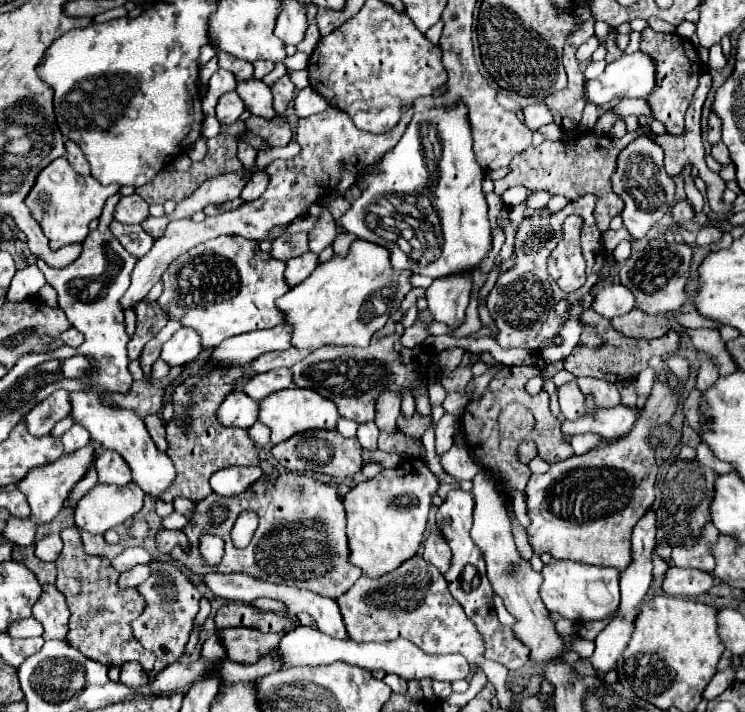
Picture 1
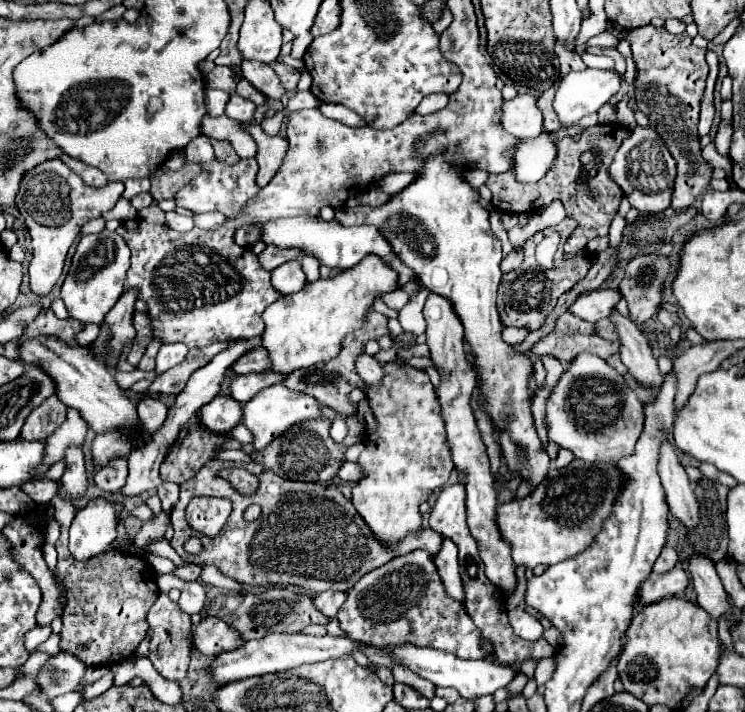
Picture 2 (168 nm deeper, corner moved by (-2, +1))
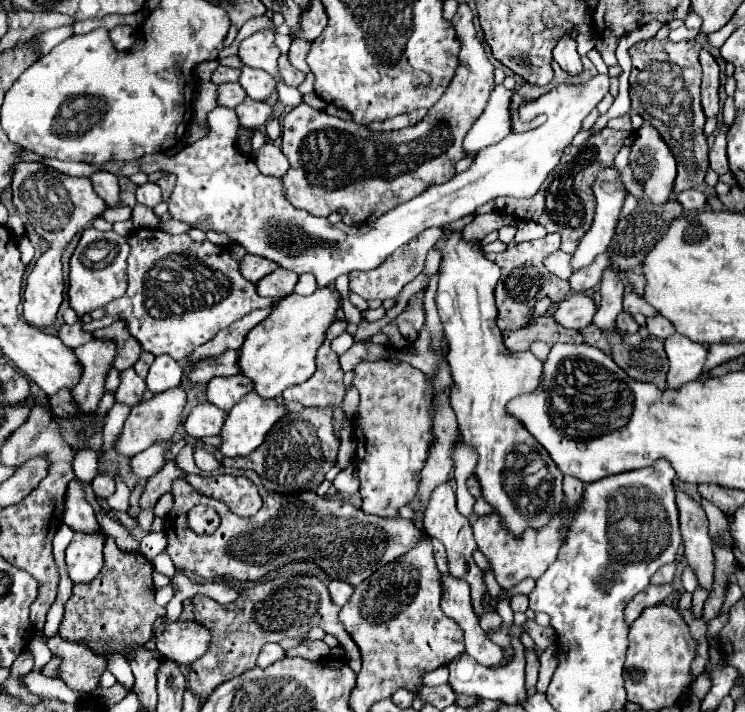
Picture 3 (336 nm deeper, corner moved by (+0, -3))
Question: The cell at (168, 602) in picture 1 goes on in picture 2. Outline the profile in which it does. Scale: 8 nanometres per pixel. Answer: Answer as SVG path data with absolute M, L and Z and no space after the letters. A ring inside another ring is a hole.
M161 592L157 602L151 606L151 610L147 612L147 622L149 622L149 632L151 632L151 640L149 640L149 660L153 662L155 670L167 678L167 680L183 680L187 674L187 666L189 666L189 656L191 656L191 638L193 638L193 622L191 616L185 614L177 602L173 602L169 598L167 592Z

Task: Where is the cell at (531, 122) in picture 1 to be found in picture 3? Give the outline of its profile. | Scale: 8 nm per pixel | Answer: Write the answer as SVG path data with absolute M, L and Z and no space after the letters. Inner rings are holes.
M503 84L493 86L483 114L465 136L465 142L463 142L465 156L463 160L457 162L457 172L467 170L481 148L491 146L503 140L507 134L511 134L509 98L511 98L511 90L507 90Z

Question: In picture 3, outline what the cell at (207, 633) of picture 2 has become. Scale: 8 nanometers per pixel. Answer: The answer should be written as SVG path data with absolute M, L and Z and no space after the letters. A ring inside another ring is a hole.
M175 620L159 626L155 630L155 638L161 656L167 656L177 664L191 664L203 656L203 652L207 652L211 634L197 622Z

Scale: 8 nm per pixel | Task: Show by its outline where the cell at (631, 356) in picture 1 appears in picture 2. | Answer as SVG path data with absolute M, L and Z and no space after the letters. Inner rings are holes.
M565 312L559 320L555 330L545 336L539 344L533 346L533 354L537 356L553 356L557 360L561 360L561 364L571 364L577 354L581 352L589 352L595 354L603 360L607 360L613 354L619 354L621 344L619 342L609 342L605 338L601 338L595 332L595 324L581 320L575 314Z

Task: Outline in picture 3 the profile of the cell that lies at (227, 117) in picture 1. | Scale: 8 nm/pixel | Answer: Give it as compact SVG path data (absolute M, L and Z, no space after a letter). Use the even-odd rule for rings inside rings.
M245 98L237 108L235 108L239 122L243 128L261 128L265 126L265 122L273 116L273 106L267 102L259 102L253 98Z

